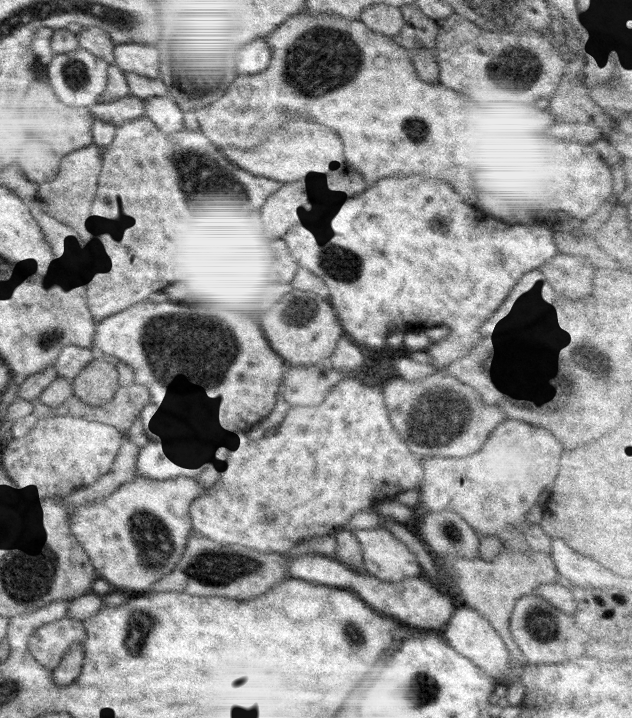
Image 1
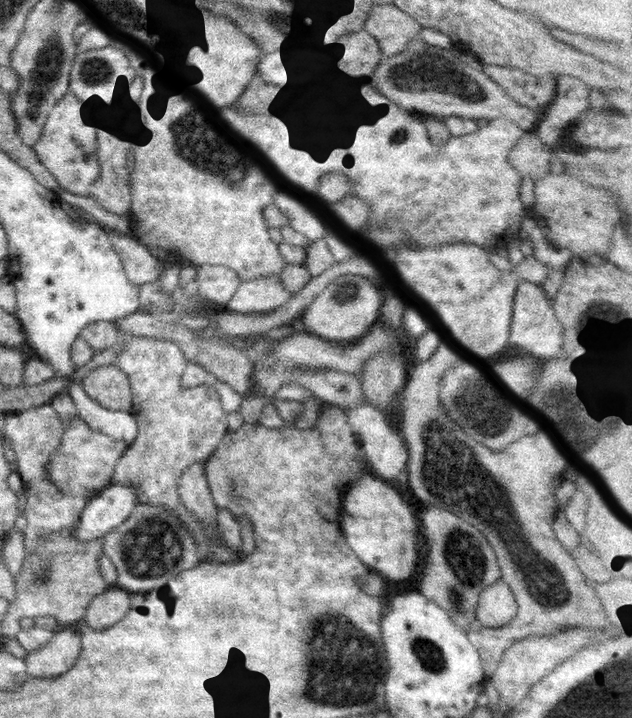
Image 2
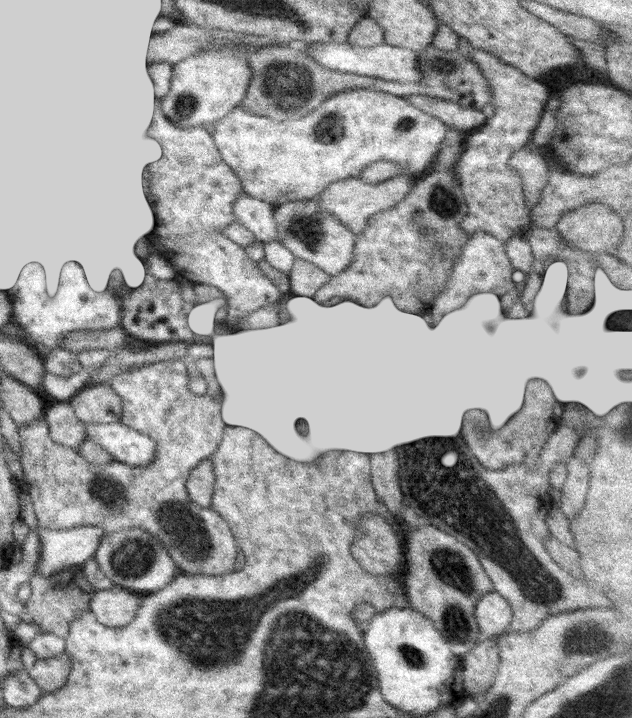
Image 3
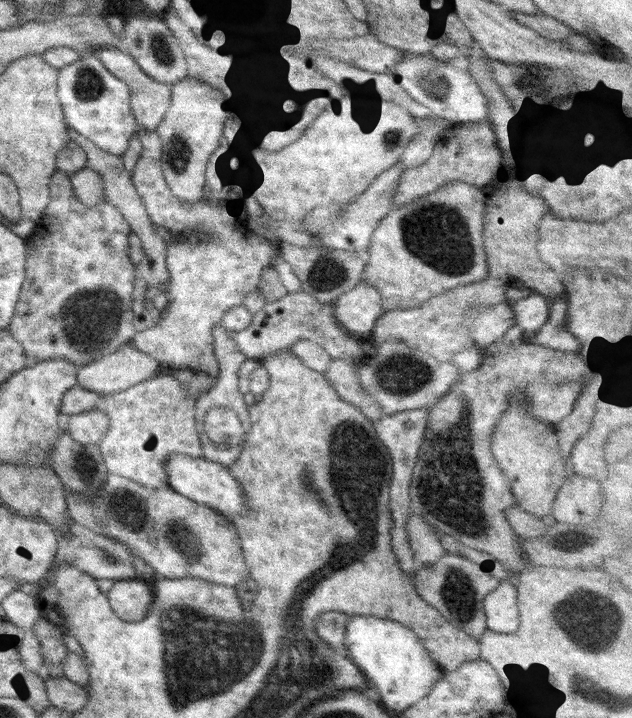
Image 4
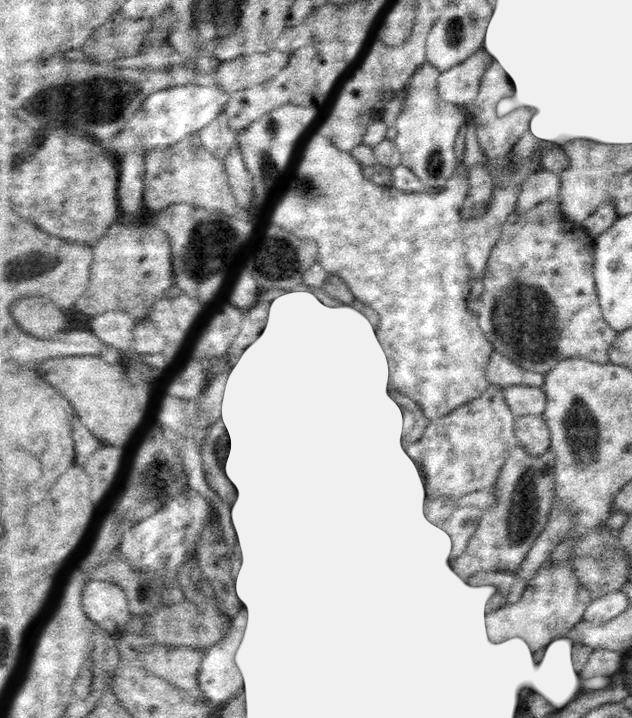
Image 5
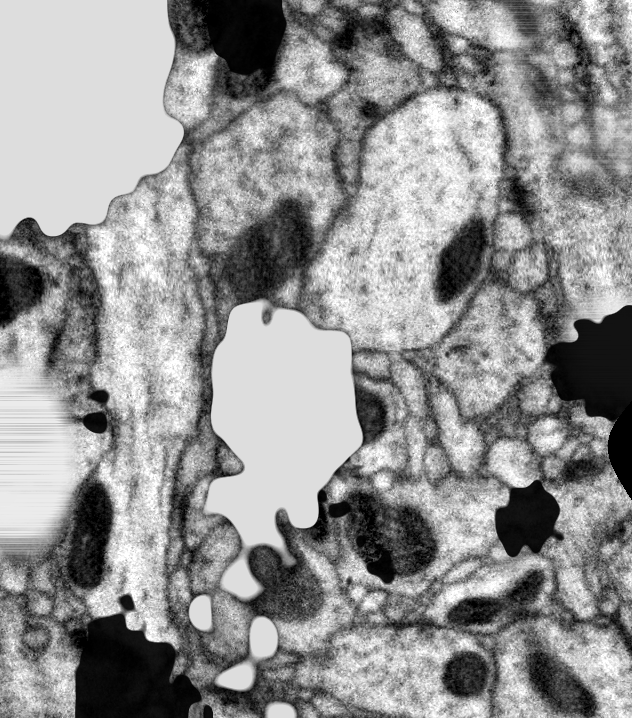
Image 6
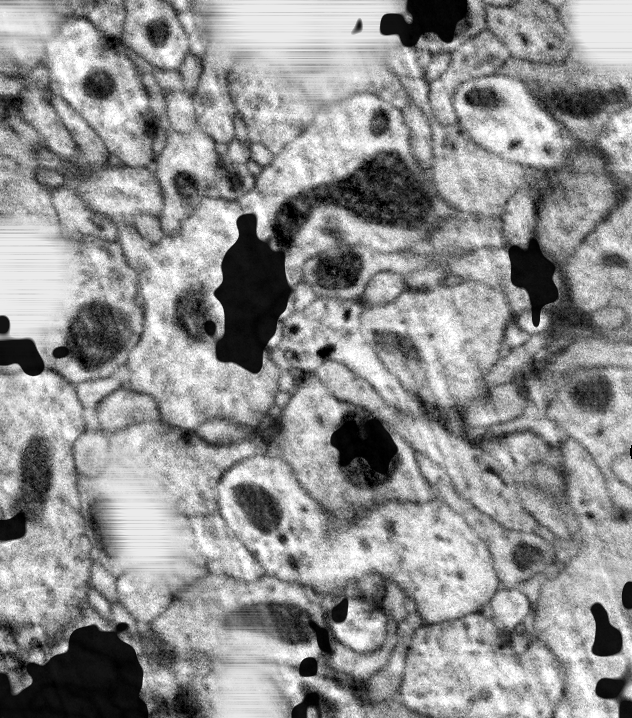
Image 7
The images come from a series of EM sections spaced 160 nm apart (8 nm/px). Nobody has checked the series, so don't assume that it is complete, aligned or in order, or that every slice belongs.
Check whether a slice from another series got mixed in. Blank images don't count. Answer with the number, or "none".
6

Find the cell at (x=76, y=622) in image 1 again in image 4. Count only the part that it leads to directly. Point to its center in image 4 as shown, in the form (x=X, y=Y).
(x=64, y=694)

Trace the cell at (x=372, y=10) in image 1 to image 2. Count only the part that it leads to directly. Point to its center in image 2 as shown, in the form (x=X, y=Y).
(x=393, y=28)

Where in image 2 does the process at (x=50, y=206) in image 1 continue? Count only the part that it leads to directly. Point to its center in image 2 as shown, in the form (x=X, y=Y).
(x=112, y=190)

